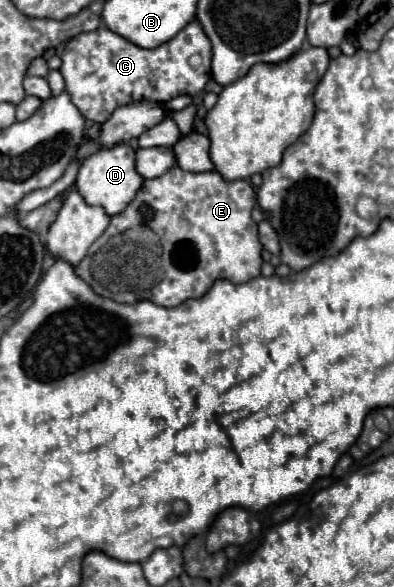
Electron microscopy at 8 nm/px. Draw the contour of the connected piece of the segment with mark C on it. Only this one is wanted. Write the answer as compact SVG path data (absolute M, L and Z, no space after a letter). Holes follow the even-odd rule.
M192 20L172 40L158 48L140 48L116 32L100 26L82 36L74 36L62 54L60 72L66 80L66 92L72 104L90 120L106 122L110 114L126 104L138 100L168 102L176 96L196 96L210 80L212 44L204 34L198 20ZM194 56L202 56L202 62L194 62Z

